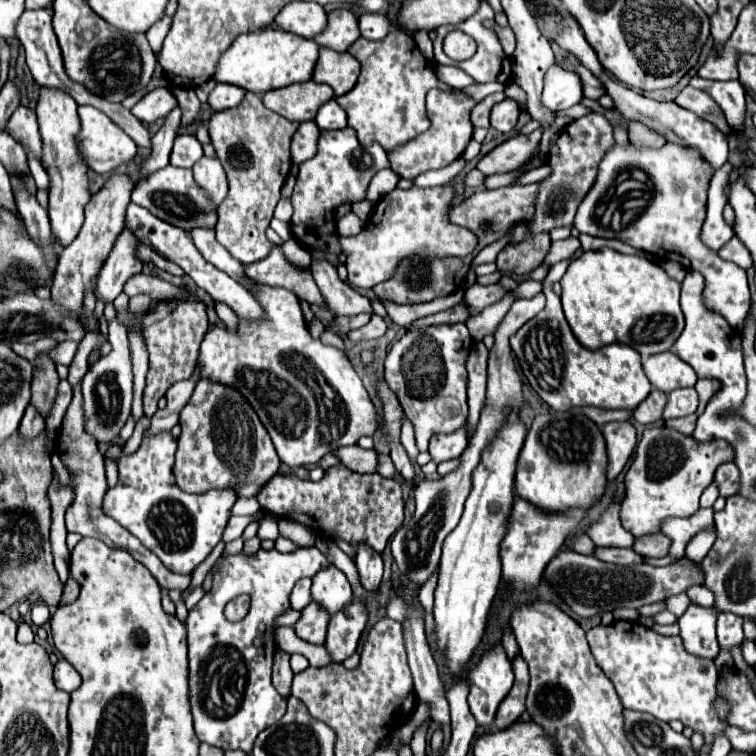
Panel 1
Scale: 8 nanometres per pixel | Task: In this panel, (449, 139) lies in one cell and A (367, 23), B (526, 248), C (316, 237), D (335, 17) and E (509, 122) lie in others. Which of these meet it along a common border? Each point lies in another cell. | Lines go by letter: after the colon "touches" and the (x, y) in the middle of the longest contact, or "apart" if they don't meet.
A: apart
B: apart
C: touches (388, 159)
D: apart
E: apart

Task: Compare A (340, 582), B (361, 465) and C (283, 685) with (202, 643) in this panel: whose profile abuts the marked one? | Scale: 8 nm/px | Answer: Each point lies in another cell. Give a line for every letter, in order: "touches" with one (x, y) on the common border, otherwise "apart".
A: touches (320, 569)
B: apart
C: touches (271, 677)

